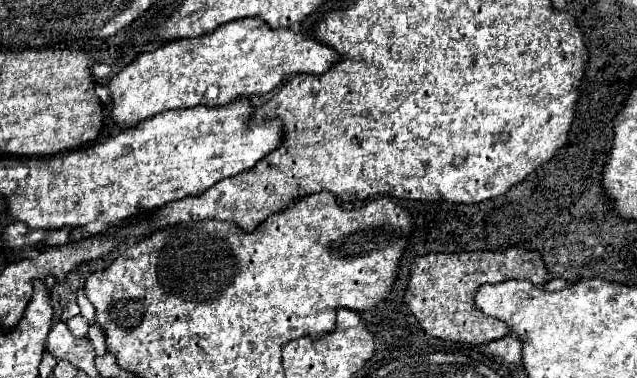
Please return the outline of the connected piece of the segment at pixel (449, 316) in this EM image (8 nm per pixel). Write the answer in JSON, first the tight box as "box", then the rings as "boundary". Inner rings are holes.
{"box":[405,249,551,343],"boundary":[[[507,249],[505,253],[499,251],[471,251],[471,253],[429,253],[417,257],[411,265],[409,287],[405,293],[405,303],[411,307],[413,315],[421,323],[421,327],[439,339],[461,341],[461,343],[489,343],[509,335],[509,327],[499,319],[481,315],[473,303],[473,295],[477,287],[485,283],[501,283],[507,279],[529,279],[536,286],[545,285],[551,275],[545,267],[545,261],[527,249]]]}

